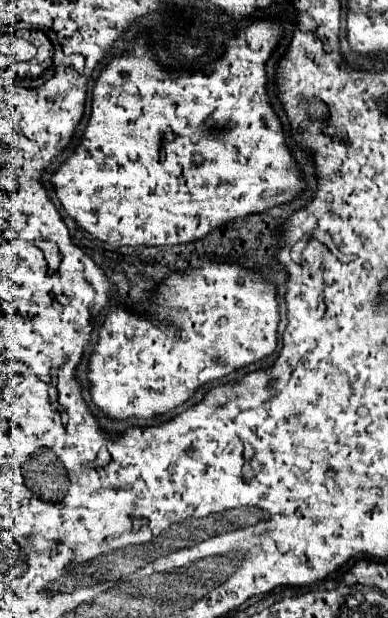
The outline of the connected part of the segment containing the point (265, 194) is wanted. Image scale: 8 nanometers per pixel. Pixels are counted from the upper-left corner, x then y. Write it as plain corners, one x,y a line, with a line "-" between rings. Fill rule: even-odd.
257,21
247,25
237,33
237,37
229,39
225,43
227,51
219,61
215,61
211,73
203,71
163,71
161,65
153,59
153,55
143,47
143,43
137,43
137,47
129,53
125,53
119,59
113,59
107,69
101,71
95,89
93,89
93,109
89,125
83,133
83,139
79,147
69,155
69,159
55,171
51,177
55,185
55,193
59,201
63,203
65,211
95,239
101,239
113,247
121,245
177,245
177,243
191,243
201,237
205,237
215,227
223,225
229,219
245,217
249,213
261,213
269,207
289,203
303,191
303,181
299,179
299,171
295,167
295,161
289,155
289,149
285,145
285,137
281,131
281,121
271,109
271,101
265,93
265,61
269,59
273,47
283,35
283,27
275,21

